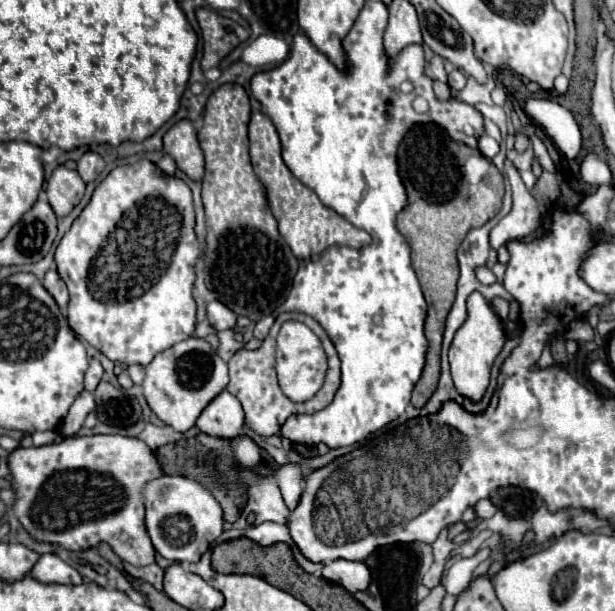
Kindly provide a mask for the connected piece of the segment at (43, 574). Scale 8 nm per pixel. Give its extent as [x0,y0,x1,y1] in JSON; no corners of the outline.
[30,554,82,584]

